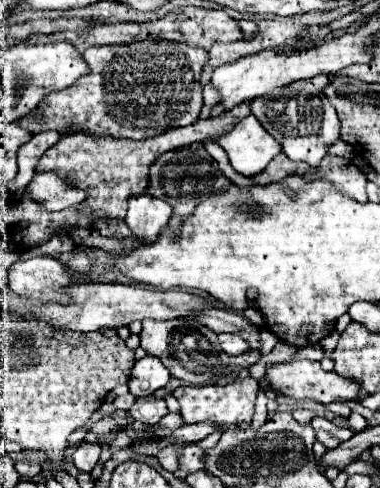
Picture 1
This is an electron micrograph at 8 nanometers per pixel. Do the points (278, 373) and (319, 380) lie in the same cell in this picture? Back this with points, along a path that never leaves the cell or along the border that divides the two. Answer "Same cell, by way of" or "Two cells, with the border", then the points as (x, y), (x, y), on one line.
Same cell, by way of (298, 377)

